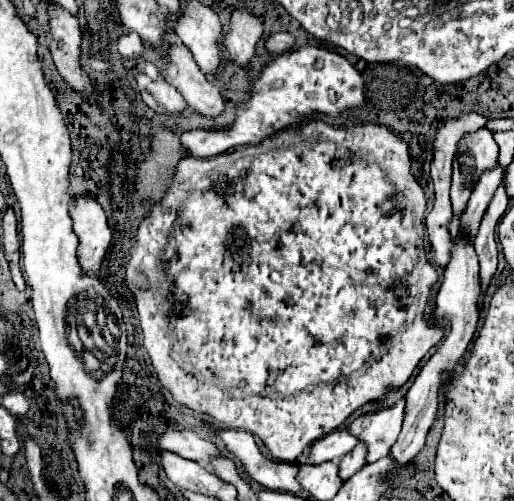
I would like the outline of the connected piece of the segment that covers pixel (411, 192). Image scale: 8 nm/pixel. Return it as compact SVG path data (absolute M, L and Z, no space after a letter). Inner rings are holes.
M309 119L303 125L279 131L277 137L263 139L259 145L229 149L223 155L213 157L213 161L211 157L203 159L185 155L177 163L171 185L163 199L159 203L145 203L149 205L149 213L137 227L135 243L129 253L131 257L125 265L125 285L135 297L143 331L143 347L151 357L159 383L177 403L205 413L227 427L249 431L267 447L273 459L295 463L303 449L307 449L319 437L339 429L357 409L367 403L383 403L389 391L405 385L421 357L441 341L443 325L435 325L435 319L425 317L431 301L431 289L439 279L425 251L425 203L425 191L411 173L407 143L385 125L359 123L359 119L355 119L353 125L335 127L321 119ZM279 373L303 373L303 377L309 377L315 383L303 387L291 387L291 383L283 383L283 387L251 393L251 385L255 385L255 381L279 377Z

